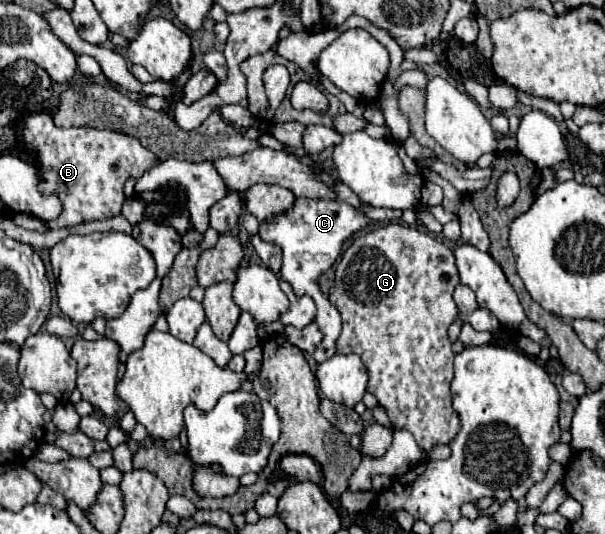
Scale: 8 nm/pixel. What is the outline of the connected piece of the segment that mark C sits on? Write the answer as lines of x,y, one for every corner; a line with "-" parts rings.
301,197
295,199
291,209
279,215
273,215
271,221
259,223
259,237
267,243
279,245
283,251
281,279
293,287
295,295
299,297
309,295
317,305
315,321
325,335
323,343
313,353
313,359
317,363
323,363
335,355
335,341
337,341
337,335
341,333
341,315
329,303
327,295
323,295
319,279
341,257
345,241
369,225
375,225
375,221
359,213
355,207
351,207
345,201
323,201
323,199
301,199

